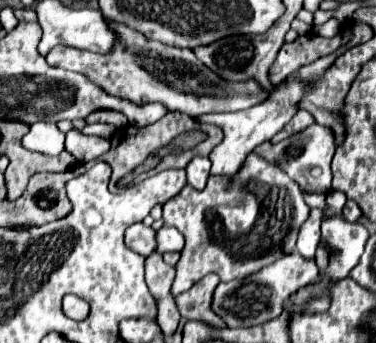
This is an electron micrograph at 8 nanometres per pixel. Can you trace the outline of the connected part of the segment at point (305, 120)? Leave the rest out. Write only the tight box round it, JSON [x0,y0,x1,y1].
[272,109,316,142]

